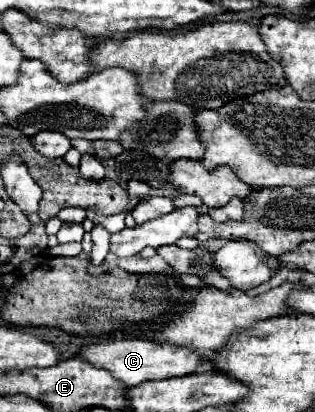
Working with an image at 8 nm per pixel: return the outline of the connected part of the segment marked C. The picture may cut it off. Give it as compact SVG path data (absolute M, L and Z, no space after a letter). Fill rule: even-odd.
M121 339L121 341L101 341L101 343L91 343L85 345L83 351L79 353L81 359L103 367L113 373L119 381L123 381L127 387L145 383L145 381L159 381L159 379L171 379L171 377L181 377L189 373L199 373L205 371L205 357L199 355L191 347L183 345L169 345L169 343L157 343L149 339Z

